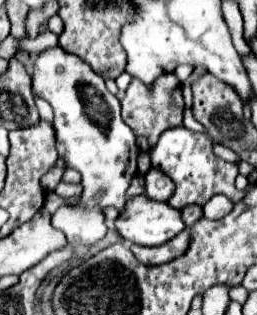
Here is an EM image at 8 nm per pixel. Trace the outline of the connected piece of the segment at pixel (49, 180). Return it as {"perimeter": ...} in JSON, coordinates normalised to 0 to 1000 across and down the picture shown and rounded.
{"perimeter":[[[230,502],[222,514],[214,514],[214,527],[206,527],[206,540],[191,540],[167,565],[160,565],[160,584],[167,584],[167,597],[175,603],[214,603],[214,590],[237,578],[237,559],[245,559],[245,546],[261,540],[261,527],[253,527],[253,508],[245,502]]]}

